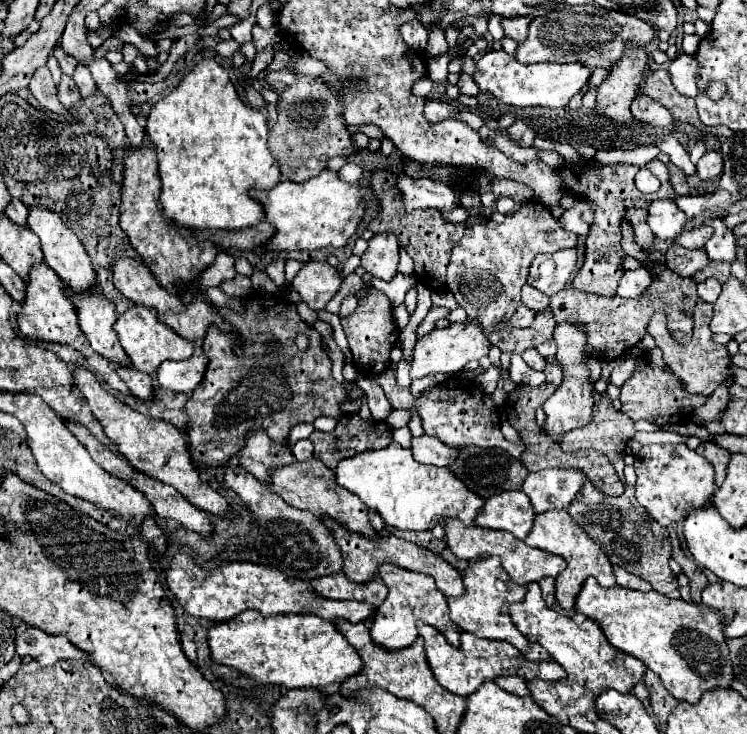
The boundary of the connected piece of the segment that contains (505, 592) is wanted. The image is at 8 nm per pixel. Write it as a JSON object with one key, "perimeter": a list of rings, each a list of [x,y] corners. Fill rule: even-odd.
{"perimeter":[[[485,558],[479,562],[471,562],[469,568],[463,572],[463,584],[465,584],[465,594],[459,598],[447,598],[449,610],[451,610],[451,620],[457,628],[461,628],[463,632],[471,632],[479,638],[491,638],[491,640],[503,640],[513,644],[527,660],[533,662],[543,662],[543,660],[551,660],[551,654],[547,650],[543,650],[537,642],[531,642],[517,630],[517,626],[513,624],[511,616],[509,616],[509,606],[513,602],[523,602],[525,594],[527,594],[527,586],[519,586],[515,582],[511,582],[511,594],[509,594],[509,574],[503,570],[499,558]]]}

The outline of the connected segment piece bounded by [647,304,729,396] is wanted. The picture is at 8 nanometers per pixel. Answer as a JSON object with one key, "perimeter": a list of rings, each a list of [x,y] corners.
{"perimeter":[[[699,304],[693,318],[695,318],[695,336],[689,344],[679,344],[671,338],[665,322],[665,314],[655,314],[647,324],[647,334],[653,336],[655,344],[663,350],[663,360],[671,368],[671,372],[677,376],[681,386],[691,394],[709,396],[717,384],[721,384],[729,372],[729,352],[725,346],[719,346],[713,342],[713,334],[709,330],[709,320],[713,314],[713,306]]]}

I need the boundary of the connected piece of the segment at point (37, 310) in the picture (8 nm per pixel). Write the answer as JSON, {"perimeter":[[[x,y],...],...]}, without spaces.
{"perimeter":[[[35,264],[31,268],[29,274],[29,282],[27,282],[27,296],[25,302],[21,304],[23,310],[17,318],[19,322],[19,330],[21,334],[25,334],[31,340],[43,340],[43,342],[55,342],[55,344],[67,344],[71,348],[75,348],[85,360],[87,364],[95,370],[95,374],[99,374],[103,378],[103,382],[107,382],[107,386],[111,386],[113,390],[121,390],[127,392],[127,386],[121,382],[121,378],[115,374],[115,368],[111,366],[111,362],[99,358],[99,354],[95,354],[95,350],[91,350],[87,338],[83,336],[79,322],[77,322],[77,308],[73,306],[73,302],[69,300],[69,296],[65,296],[63,292],[63,282],[59,280],[59,276],[45,264]]]}

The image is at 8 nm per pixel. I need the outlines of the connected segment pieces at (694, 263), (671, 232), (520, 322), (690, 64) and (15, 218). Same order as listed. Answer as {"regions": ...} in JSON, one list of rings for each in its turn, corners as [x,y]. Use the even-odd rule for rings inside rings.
{"regions":[[[[673,244],[667,254],[667,268],[673,270],[675,274],[681,274],[683,278],[691,278],[695,272],[703,270],[709,264],[707,252],[703,250],[683,250],[677,244]]],[[[653,200],[647,206],[647,224],[651,232],[667,242],[673,242],[679,238],[685,230],[687,216],[683,210],[677,208],[673,200]]],[[[519,304],[519,308],[517,308],[515,314],[511,316],[511,324],[513,324],[513,326],[527,328],[527,326],[531,326],[533,318],[535,318],[535,312],[533,312],[531,308],[527,308],[525,304]]],[[[679,54],[675,60],[669,64],[669,74],[673,80],[673,86],[683,92],[689,98],[695,98],[699,94],[699,88],[695,84],[697,76],[697,60],[687,54]]],[[[13,198],[11,200],[11,206],[7,208],[7,218],[11,218],[11,222],[15,222],[17,226],[23,226],[23,228],[27,228],[27,206],[23,206],[17,198]]]]}

